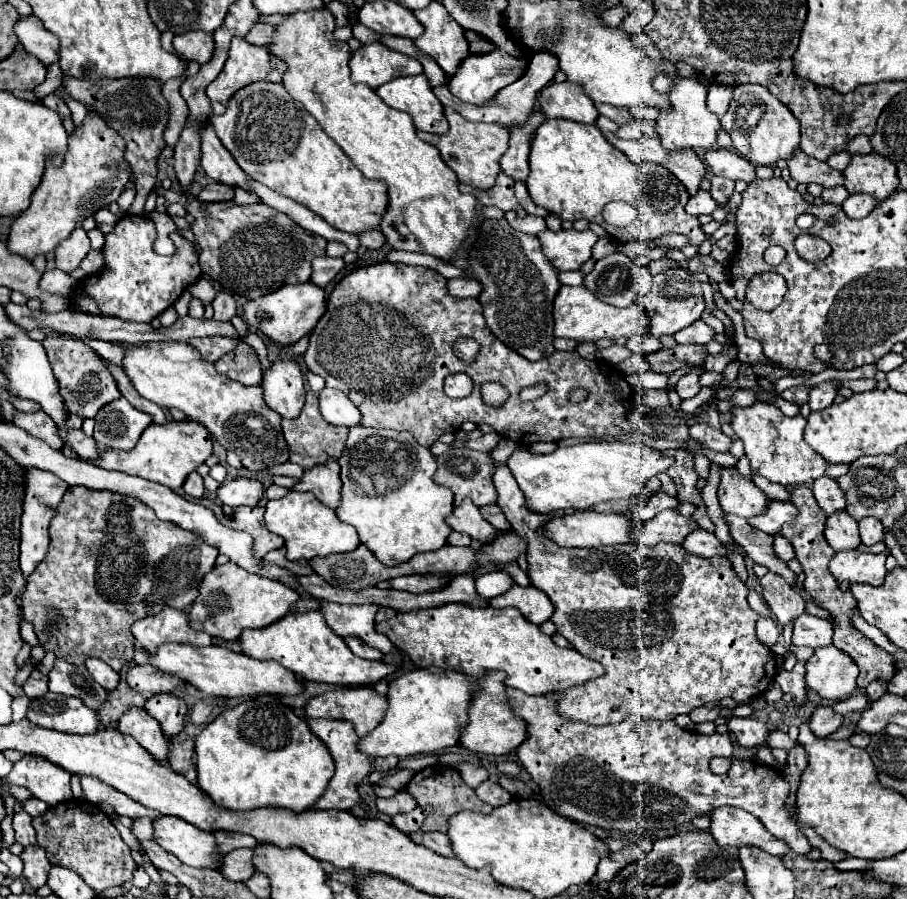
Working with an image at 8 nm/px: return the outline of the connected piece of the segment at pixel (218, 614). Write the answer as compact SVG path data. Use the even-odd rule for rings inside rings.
M229 561L225 565L213 567L203 577L199 597L193 601L189 615L197 629L207 631L211 637L235 641L243 629L263 629L277 623L291 611L297 601L299 595L295 589L279 581L247 573L243 567Z

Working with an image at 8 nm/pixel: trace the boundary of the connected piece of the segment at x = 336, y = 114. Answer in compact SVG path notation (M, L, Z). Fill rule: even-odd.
M319 7L305 13L303 11L293 13L285 23L277 25L277 37L273 37L271 49L279 57L283 57L289 65L283 77L283 87L289 91L291 97L303 103L303 107L317 119L323 131L331 139L335 139L335 143L351 157L351 161L365 173L365 177L379 177L381 181L387 183L389 203L379 225L381 233L385 235L385 245L391 249L427 253L439 259L453 259L457 251L463 249L463 243L467 241L473 223L477 223L479 215L477 197L459 191L455 171L443 163L439 151L433 145L421 141L415 135L417 129L409 113L389 107L371 87L355 85L351 81L349 71L351 49L347 43L337 41L333 37L333 29L335 29L335 17L327 7Z

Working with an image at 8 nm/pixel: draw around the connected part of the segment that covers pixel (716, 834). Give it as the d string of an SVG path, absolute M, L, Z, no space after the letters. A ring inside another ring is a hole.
M721 807L713 809L709 817L711 817L709 831L717 845L729 845L729 847L753 845L771 855L785 855L789 851L783 845L783 841L773 837L751 813L733 807Z

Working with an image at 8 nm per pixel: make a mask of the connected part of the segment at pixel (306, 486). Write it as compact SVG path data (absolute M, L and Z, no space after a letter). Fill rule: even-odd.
M331 461L329 465L317 465L317 469L307 469L305 477L293 490L311 491L323 505L337 511L341 505L341 487L343 483L339 475L339 465Z

